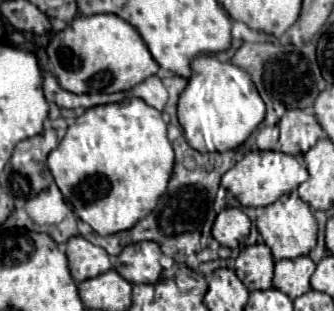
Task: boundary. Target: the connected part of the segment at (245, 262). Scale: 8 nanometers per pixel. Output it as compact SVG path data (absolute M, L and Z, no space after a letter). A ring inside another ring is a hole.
M265 244L247 246L239 252L235 262L235 272L239 280L253 290L267 290L273 280L273 256Z

